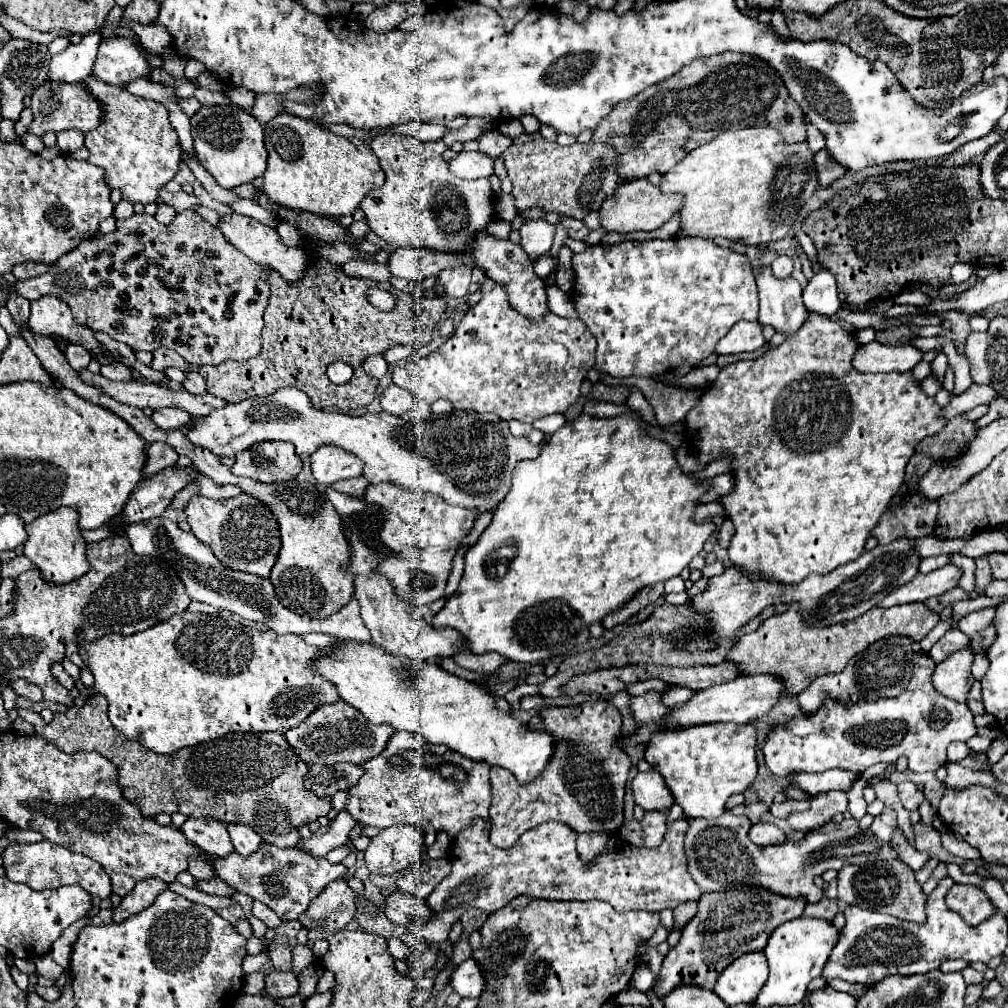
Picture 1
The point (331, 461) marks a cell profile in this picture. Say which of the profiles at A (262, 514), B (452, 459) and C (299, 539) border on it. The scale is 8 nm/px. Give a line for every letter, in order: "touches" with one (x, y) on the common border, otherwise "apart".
A: apart
B: touches (343, 449)
C: touches (318, 483)

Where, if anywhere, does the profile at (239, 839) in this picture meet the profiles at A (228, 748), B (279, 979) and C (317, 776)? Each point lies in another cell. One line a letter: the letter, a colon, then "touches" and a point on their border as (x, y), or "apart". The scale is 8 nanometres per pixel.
A: touches (250, 828)
B: apart
C: apart

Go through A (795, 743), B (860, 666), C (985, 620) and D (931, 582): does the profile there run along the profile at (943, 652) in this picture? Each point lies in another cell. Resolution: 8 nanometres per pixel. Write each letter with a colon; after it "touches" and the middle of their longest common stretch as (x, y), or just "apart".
A: touches (932, 658)
B: apart
C: touches (963, 632)
D: apart

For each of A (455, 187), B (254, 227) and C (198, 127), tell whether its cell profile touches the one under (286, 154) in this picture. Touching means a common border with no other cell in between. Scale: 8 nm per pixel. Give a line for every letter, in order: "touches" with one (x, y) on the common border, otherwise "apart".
A: touches (381, 169)
B: apart
C: touches (266, 150)

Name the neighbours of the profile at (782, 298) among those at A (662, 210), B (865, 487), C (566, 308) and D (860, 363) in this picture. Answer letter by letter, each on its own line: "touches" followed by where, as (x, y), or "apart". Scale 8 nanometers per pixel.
A: apart
B: touches (800, 327)
C: apart
D: apart

